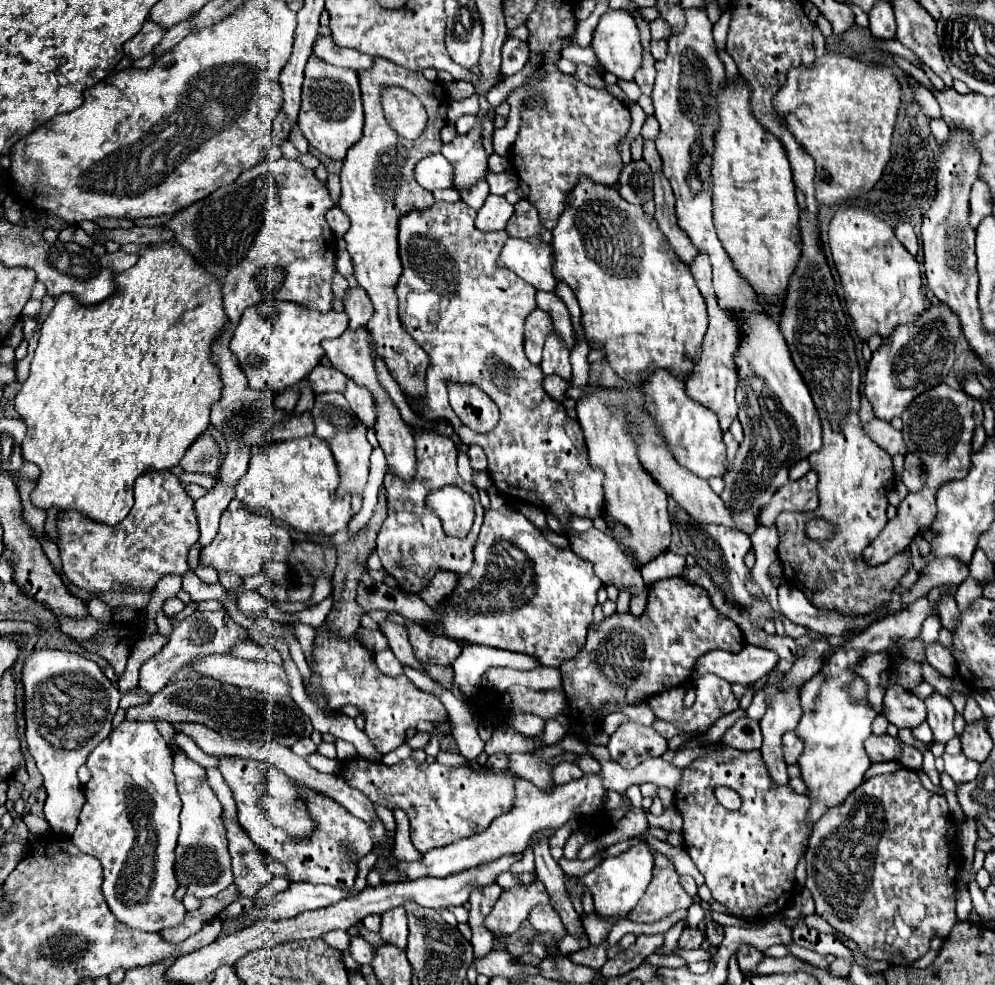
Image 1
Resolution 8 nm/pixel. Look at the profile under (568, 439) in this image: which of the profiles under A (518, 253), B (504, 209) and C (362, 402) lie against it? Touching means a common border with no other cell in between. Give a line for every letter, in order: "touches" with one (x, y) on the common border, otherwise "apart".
A: touches (512, 270)
B: touches (483, 231)
C: apart

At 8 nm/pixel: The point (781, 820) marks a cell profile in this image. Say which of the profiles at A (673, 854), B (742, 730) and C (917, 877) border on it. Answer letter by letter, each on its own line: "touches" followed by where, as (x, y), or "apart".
A: touches (695, 864)
B: touches (740, 749)
C: touches (807, 841)

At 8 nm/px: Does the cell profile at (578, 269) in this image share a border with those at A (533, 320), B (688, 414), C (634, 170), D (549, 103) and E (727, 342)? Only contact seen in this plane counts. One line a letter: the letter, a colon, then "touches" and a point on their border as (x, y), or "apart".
A: apart
B: touches (665, 370)
C: touches (627, 200)
D: touches (573, 188)
E: touches (707, 316)

